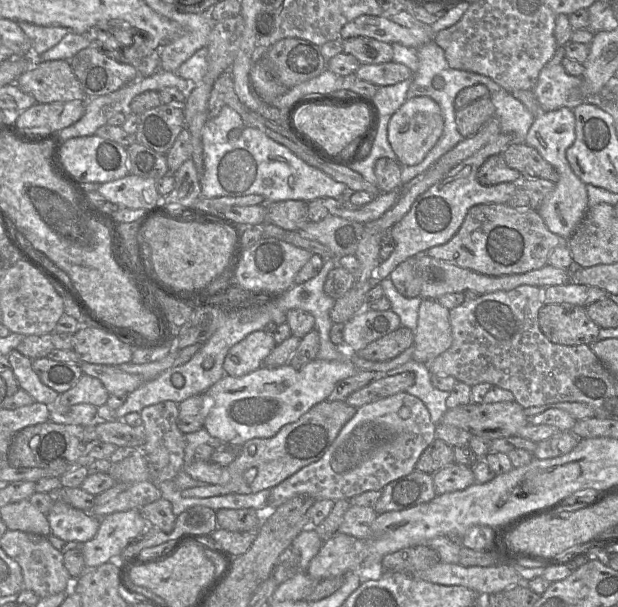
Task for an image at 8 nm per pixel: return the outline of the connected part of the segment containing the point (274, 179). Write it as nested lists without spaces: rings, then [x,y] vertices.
[[[228,105],[223,106],[220,113],[216,117],[207,120],[202,130],[202,144],[203,144],[204,165],[203,165],[203,176],[201,177],[201,196],[205,198],[240,197],[240,196],[258,194],[262,195],[265,198],[266,203],[274,203],[286,200],[299,200],[308,203],[318,198],[341,199],[341,195],[348,188],[344,183],[337,182],[331,176],[327,175],[318,168],[308,165],[302,159],[297,157],[287,147],[275,142],[273,139],[268,137],[260,130],[246,125],[243,122],[241,116]]]

